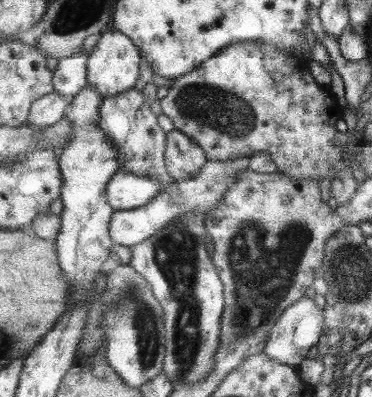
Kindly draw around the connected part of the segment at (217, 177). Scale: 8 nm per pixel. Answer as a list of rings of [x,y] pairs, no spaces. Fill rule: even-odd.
[[[249,157],[231,159],[227,161],[208,160],[207,165],[191,180],[177,180],[174,187],[157,194],[147,205],[137,209],[121,210],[114,213],[110,225],[110,234],[115,244],[132,247],[150,239],[151,236],[160,234],[176,217],[184,216],[189,212],[194,214],[207,214],[227,188],[235,185],[239,174],[249,167]]]

